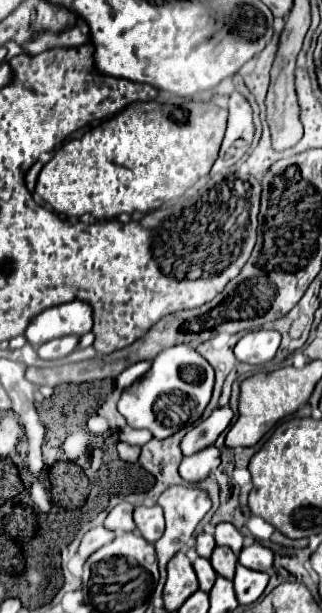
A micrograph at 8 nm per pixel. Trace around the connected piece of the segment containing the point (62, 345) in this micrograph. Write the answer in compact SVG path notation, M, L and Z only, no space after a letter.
M67 335L67 337L59 337L59 339L43 343L37 349L37 353L41 359L61 359L61 357L69 355L77 347L77 343L79 343L77 335Z

